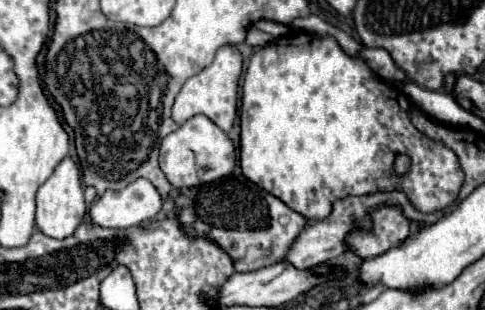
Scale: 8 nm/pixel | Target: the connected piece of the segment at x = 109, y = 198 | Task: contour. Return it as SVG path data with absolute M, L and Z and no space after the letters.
M139 178L119 192L107 190L101 198L95 200L95 204L89 210L89 216L95 224L99 224L103 228L131 228L131 226L137 226L145 220L155 218L159 214L159 210L161 210L159 192L155 190L155 186L151 182L147 182L145 178Z

